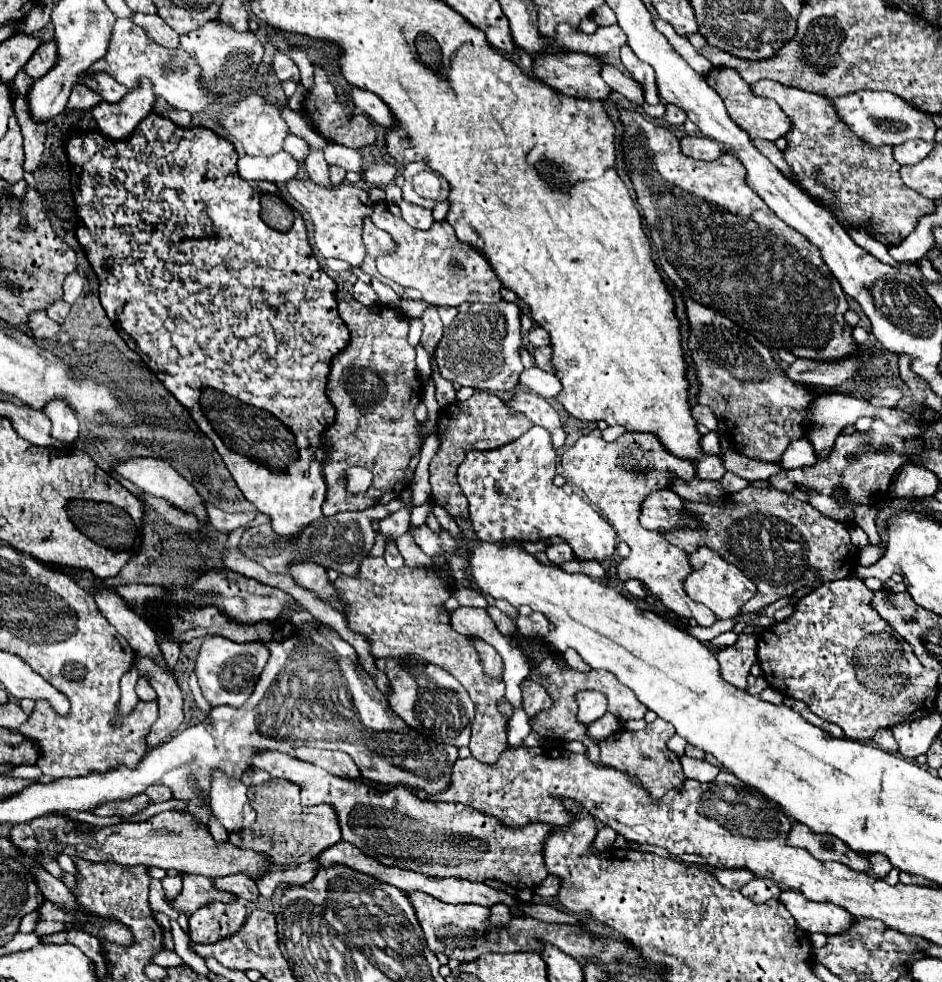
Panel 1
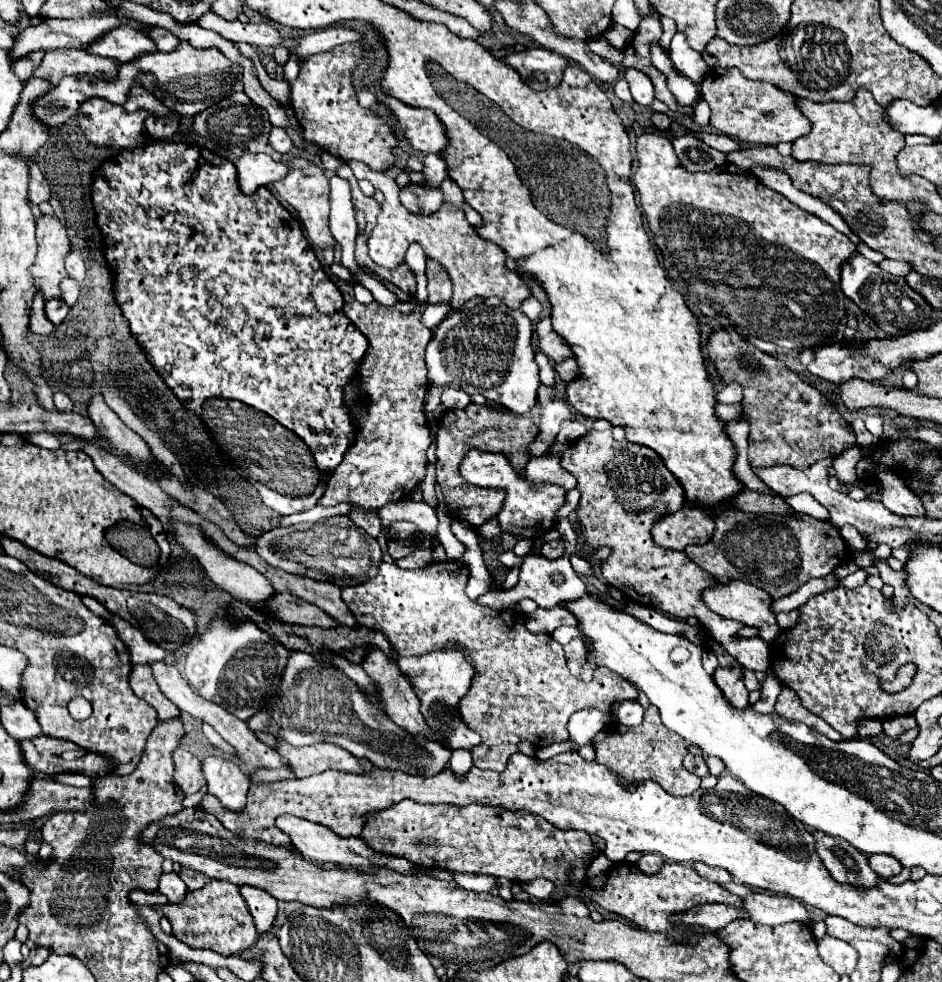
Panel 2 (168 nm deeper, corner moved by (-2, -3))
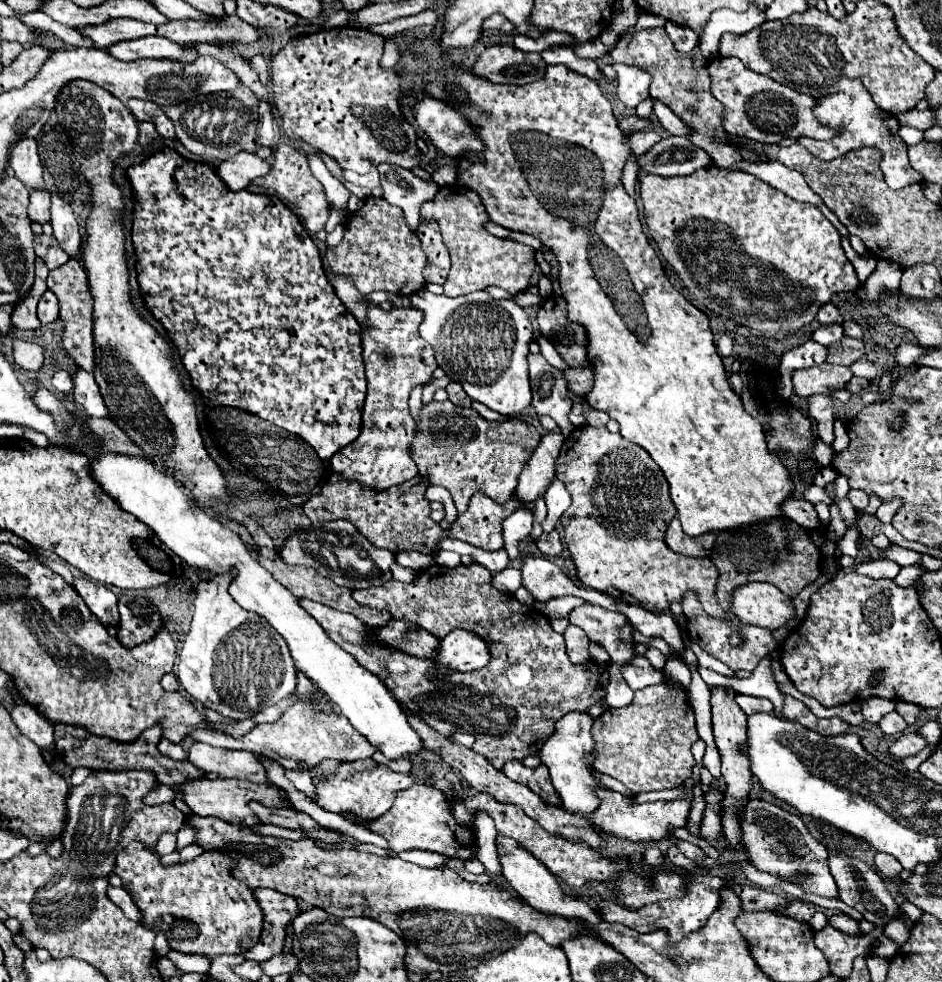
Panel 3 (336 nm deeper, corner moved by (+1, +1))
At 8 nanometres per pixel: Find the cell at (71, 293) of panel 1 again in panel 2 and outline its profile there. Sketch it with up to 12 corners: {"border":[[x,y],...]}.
{"border":[[77,249],[65,257],[65,269],[79,283],[85,279],[85,263]]}

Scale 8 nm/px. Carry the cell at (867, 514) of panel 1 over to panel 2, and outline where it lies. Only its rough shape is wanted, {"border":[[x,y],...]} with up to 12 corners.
{"border":[[859,445],[835,457],[835,477],[843,483],[857,479],[855,465],[863,457]]}

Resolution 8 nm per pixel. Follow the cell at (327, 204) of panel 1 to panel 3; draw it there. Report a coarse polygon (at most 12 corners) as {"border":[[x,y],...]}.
{"border":[[280,143],[268,175],[254,187],[274,189],[310,233],[324,229],[328,203],[308,159]]}

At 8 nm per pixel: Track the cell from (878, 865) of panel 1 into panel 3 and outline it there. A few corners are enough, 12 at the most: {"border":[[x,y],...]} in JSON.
{"border":[[876,853],[874,865],[884,877],[898,877],[902,865],[888,853]]}

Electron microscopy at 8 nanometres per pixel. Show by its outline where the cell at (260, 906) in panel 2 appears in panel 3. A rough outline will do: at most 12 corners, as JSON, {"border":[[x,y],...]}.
{"border":[[254,889],[264,913],[260,943],[244,959],[264,961],[282,951],[286,923],[298,915],[294,897]]}

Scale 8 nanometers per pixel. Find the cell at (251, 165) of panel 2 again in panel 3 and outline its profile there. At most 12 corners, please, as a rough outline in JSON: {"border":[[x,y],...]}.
{"border":[[252,155],[222,161],[216,171],[228,189],[242,191],[270,171],[270,163]]}

